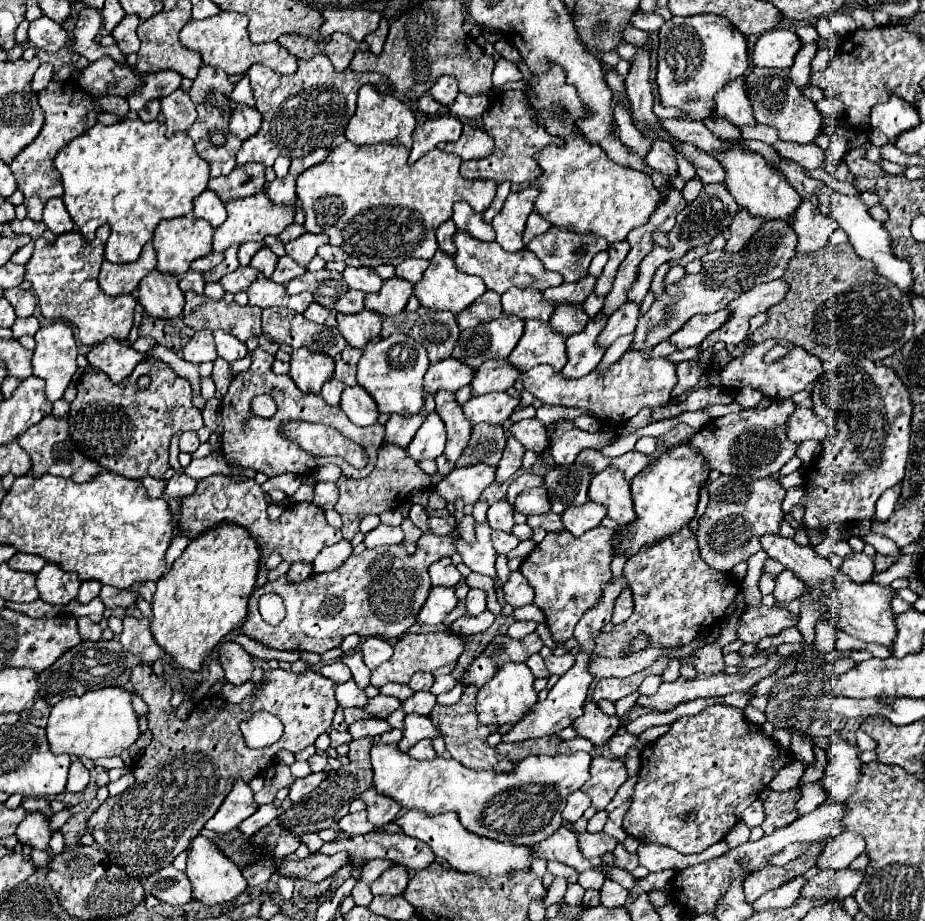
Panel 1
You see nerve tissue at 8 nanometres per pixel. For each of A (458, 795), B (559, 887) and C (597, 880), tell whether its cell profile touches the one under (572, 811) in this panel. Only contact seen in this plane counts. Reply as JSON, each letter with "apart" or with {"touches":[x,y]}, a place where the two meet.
{"A":{"touches":[565,803]},"B":"apart","C":"apart"}

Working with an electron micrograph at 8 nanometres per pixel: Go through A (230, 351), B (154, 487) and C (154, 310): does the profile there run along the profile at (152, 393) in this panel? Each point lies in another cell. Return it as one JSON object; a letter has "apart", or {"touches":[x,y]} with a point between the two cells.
{"A":"apart","B":{"touches":[152,477]},"C":"apart"}

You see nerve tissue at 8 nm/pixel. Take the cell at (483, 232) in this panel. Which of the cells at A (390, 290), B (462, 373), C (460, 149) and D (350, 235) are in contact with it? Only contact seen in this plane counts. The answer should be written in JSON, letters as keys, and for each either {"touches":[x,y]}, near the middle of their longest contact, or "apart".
{"A":"apart","B":"apart","C":"apart","D":{"touches":[464,201]}}

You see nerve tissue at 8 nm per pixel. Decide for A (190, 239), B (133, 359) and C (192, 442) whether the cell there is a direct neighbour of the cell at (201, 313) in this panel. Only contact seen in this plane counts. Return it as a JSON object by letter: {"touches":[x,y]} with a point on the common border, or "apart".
{"A":"apart","B":"apart","C":"apart"}

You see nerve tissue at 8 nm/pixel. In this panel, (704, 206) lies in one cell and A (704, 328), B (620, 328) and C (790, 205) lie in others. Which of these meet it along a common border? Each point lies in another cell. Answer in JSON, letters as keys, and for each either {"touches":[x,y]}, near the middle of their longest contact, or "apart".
{"A":"apart","B":{"touches":[633,301]},"C":{"touches":[731,195]}}

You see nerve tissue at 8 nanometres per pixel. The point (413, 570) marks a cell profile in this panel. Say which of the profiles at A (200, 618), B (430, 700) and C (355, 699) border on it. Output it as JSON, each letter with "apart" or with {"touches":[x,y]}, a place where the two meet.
{"A":{"touches":[247,607]},"B":"apart","C":"apart"}

